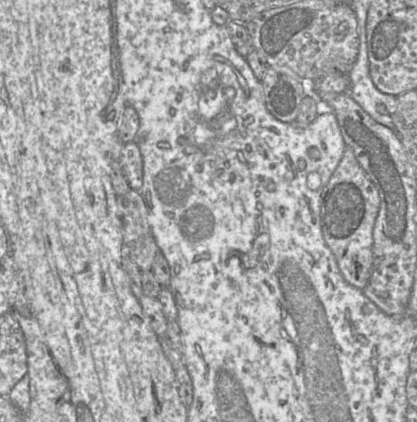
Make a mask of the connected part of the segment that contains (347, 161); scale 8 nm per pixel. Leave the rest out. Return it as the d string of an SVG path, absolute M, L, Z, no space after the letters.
M346 146L337 168L326 184L320 200L322 237L333 253L344 280L362 290L368 283L373 266L373 228L380 208L380 195L354 152Z

